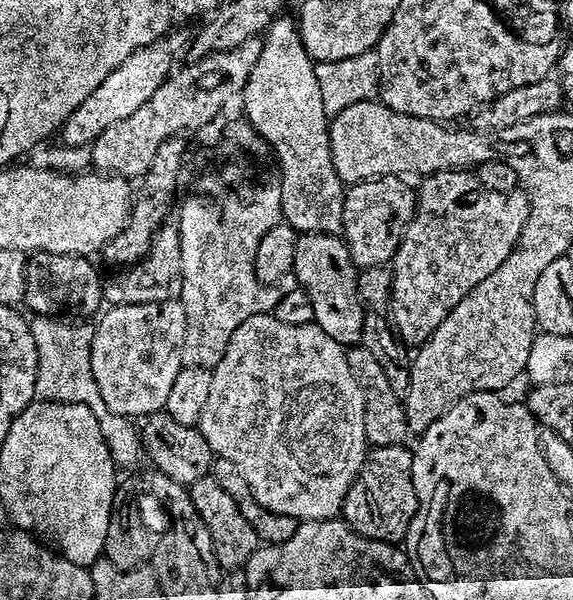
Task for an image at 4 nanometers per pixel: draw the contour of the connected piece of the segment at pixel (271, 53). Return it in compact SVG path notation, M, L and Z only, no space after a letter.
M278 17L272 24L272 29L265 32L262 39L262 52L256 61L256 65L252 69L252 73L246 82L244 92L244 100L246 99L246 119L251 128L258 132L258 136L265 143L267 148L271 147L275 155L278 157L278 163L282 166L282 175L280 174L280 182L282 184L282 217L285 222L289 223L298 233L324 233L325 235L338 235L342 231L342 218L344 217L344 201L346 200L346 192L341 177L336 173L336 169L332 165L332 153L330 152L330 119L328 112L324 109L324 97L320 93L320 81L314 72L316 63L310 58L309 53L304 49L302 38L298 32L297 22L293 18L284 19Z

